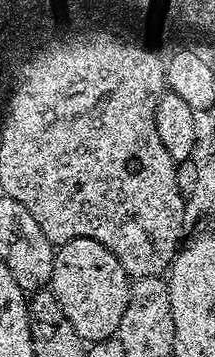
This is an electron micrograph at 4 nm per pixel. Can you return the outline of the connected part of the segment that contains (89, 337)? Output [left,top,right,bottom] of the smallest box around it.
[49,238,131,341]

